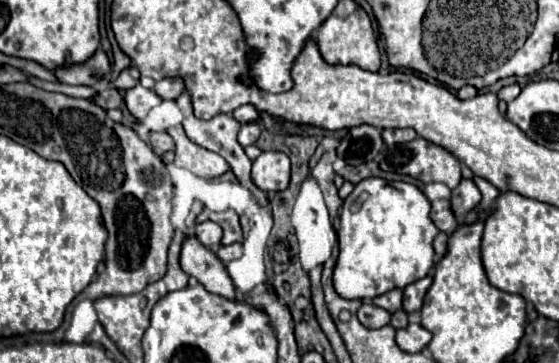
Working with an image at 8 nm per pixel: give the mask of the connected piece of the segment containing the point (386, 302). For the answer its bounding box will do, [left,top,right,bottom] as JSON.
[372,288,402,312]

